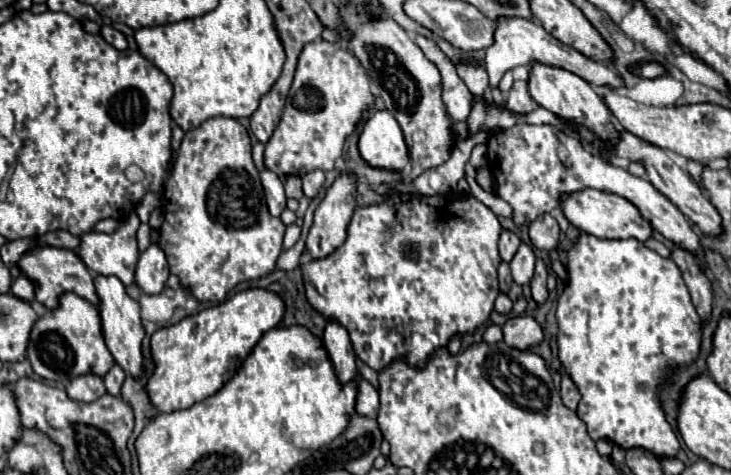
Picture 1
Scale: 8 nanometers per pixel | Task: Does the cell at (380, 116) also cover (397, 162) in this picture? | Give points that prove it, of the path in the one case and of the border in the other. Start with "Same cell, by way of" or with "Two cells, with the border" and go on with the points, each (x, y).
Same cell, by way of (392, 156)

